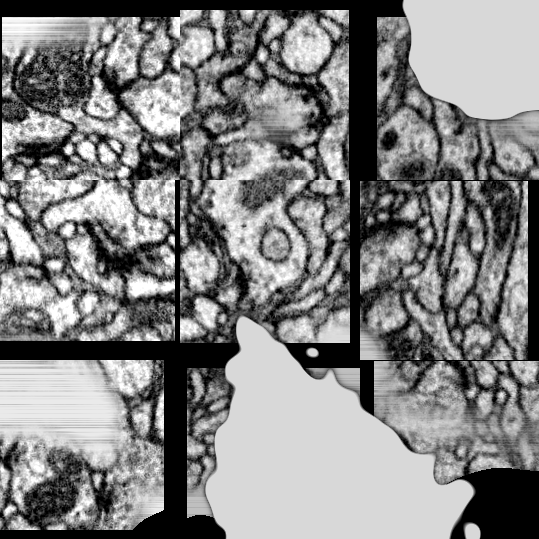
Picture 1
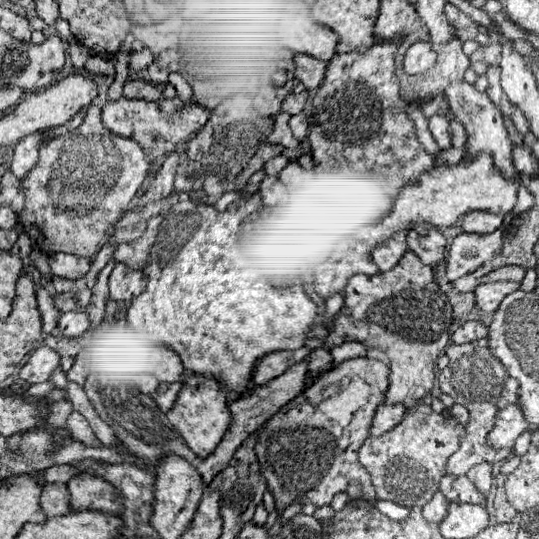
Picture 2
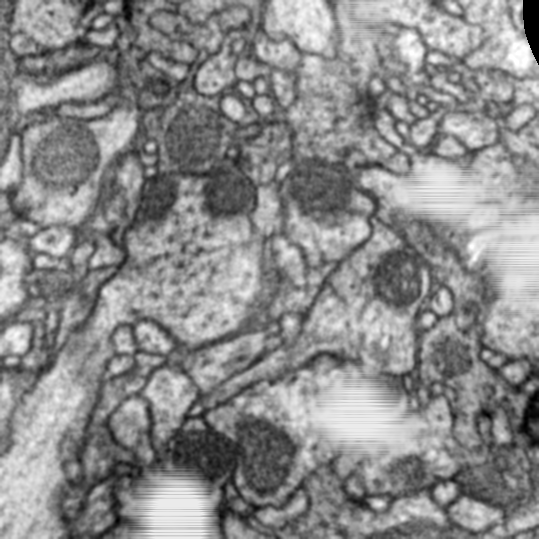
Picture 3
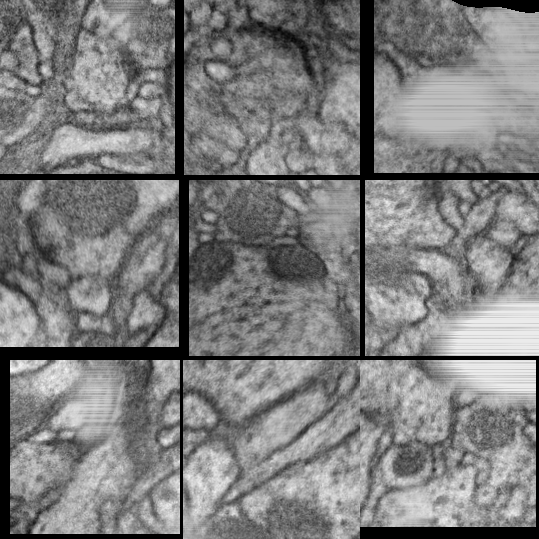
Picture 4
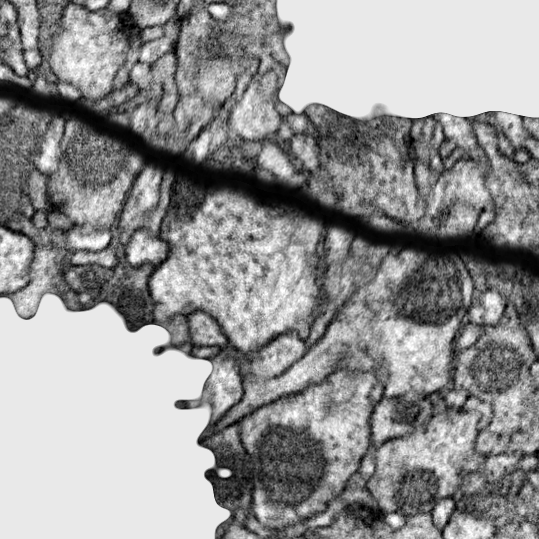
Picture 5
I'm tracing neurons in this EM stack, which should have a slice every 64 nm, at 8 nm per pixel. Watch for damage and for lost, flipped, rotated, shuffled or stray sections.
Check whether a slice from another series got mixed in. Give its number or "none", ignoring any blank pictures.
1

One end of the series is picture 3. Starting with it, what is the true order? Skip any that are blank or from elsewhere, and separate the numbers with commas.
3, 4, 5, 2

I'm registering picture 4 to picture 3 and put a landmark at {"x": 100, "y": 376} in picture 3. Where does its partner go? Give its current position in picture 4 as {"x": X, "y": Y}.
{"x": 149, "y": 448}

